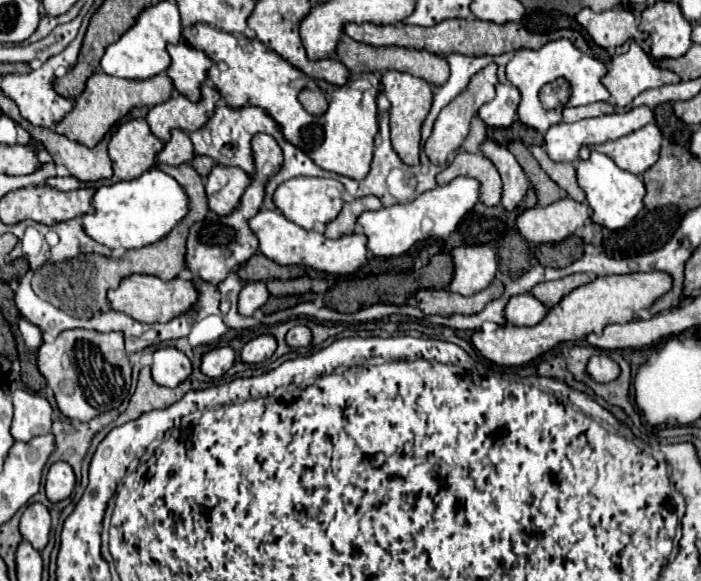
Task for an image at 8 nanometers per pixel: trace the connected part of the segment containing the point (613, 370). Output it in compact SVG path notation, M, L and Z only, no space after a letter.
M596 355L590 357L586 365L586 373L596 381L596 383L610 383L620 375L620 367L606 355Z

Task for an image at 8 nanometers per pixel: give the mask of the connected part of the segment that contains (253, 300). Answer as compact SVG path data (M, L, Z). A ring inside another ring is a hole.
M246 283L240 291L238 299L238 313L250 317L256 309L260 309L268 301L270 293L266 289L266 283Z

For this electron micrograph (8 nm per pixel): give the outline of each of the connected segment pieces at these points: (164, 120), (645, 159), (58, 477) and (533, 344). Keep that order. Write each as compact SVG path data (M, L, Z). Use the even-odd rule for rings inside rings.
M206 81L200 91L202 99L198 103L192 103L182 95L174 95L170 101L160 103L148 111L146 121L160 141L166 143L168 135L172 135L172 129L192 133L204 127L204 123L212 117L212 111L216 109L220 93L210 81Z
M648 123L646 127L626 137L620 137L616 141L608 141L604 145L582 147L580 157L588 159L590 151L600 151L608 155L618 167L632 171L634 175L642 175L658 161L660 147L662 147L662 131L658 129L656 123Z
M56 461L50 465L48 475L46 475L46 497L52 503L58 503L62 499L66 499L72 489L74 489L74 473L72 467L64 461Z
M664 271L596 277L592 283L582 285L572 293L568 293L554 309L548 311L542 323L534 327L504 325L496 333L476 331L472 335L472 343L488 361L494 361L496 365L506 365L506 367L520 367L520 365L532 363L534 359L552 351L556 345L564 341L578 343L586 339L590 333L600 335L600 331L604 331L606 325L634 321L638 311L650 309L670 289L672 289L672 275Z

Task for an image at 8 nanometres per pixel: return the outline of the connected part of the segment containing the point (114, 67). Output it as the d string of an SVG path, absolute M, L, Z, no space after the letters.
M160 1L158 5L144 9L142 15L136 19L136 25L130 27L120 37L120 41L116 41L106 49L100 67L106 75L114 75L130 81L154 77L170 67L170 55L166 51L166 45L176 41L182 41L182 21L180 21L178 5L174 1Z

